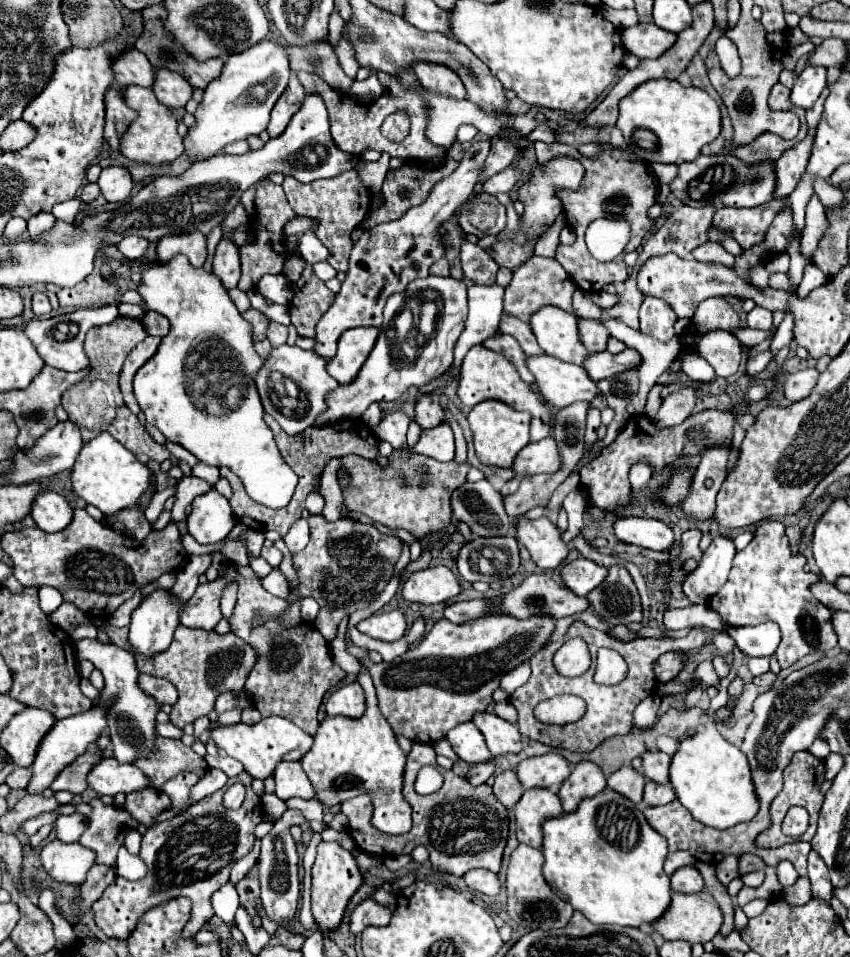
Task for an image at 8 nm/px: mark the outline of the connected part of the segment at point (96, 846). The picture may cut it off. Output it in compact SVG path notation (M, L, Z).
M94 799L90 805L92 815L88 817L88 827L82 833L80 843L96 851L96 863L114 865L126 831L136 829L138 823L122 807L104 805L100 799Z

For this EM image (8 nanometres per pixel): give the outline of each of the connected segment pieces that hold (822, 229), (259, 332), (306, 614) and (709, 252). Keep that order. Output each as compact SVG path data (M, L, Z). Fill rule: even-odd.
M814 195L806 207L805 227L801 238L801 252L806 263L812 263L812 255L818 249L820 239L828 233L828 227L830 227L830 221L826 217L826 211L820 205L820 199Z
M248 309L244 313L244 319L248 319L254 327L254 341L262 341L266 337L266 331L268 331L268 325L272 323L272 319L256 309Z
M300 597L298 599L298 603L300 603L300 613L302 613L302 619L304 621L308 621L308 623L312 623L314 619L316 619L316 615L318 615L318 603L314 601L312 597Z
M704 243L692 251L692 257L702 263L722 263L726 267L734 265L734 255L730 255L720 243Z

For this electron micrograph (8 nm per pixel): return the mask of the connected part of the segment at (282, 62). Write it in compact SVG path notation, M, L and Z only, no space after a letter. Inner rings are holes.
M266 39L248 51L230 55L224 61L220 77L210 81L204 89L204 97L194 113L196 121L188 127L184 137L184 155L190 161L204 161L238 139L262 133L268 127L274 103L288 85L288 71L290 67L284 47Z

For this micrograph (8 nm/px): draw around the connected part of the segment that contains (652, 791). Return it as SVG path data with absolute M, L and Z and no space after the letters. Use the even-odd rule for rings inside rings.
M652 781L646 783L646 787L644 787L644 803L646 805L650 805L650 807L666 805L672 799L676 799L676 795L670 785L660 785L660 783L652 783Z

